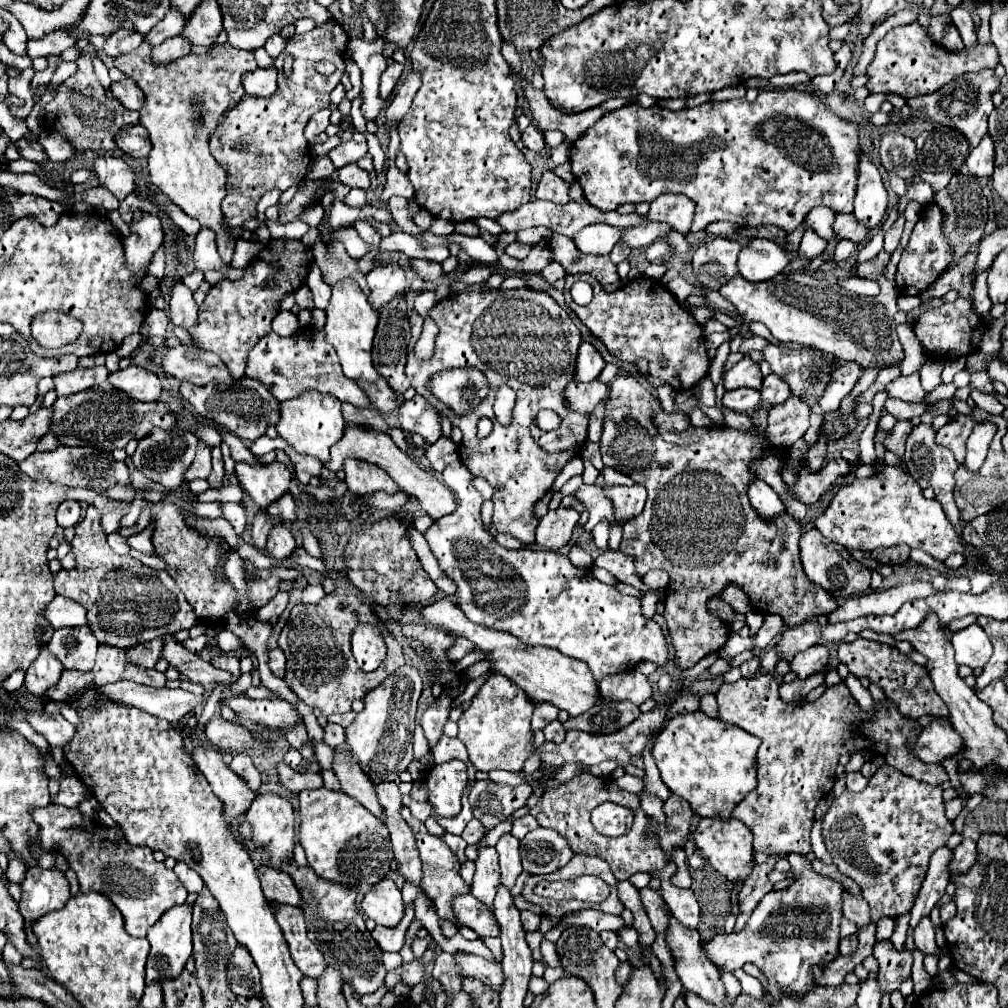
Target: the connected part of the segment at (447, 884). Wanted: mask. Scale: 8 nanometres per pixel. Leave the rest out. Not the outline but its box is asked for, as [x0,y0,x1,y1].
[401,808,471,922]

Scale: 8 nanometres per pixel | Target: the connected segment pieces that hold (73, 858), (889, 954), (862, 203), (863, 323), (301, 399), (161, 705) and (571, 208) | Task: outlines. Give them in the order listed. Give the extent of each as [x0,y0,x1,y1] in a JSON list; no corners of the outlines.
[[31,804,187,938],[873,942,913,994],[855,154,889,228],[719,272,903,368],[277,390,345,462],[99,682,205,724],[497,198,647,236]]

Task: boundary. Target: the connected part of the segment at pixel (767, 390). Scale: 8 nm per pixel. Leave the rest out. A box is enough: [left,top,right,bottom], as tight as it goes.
[761,374,791,408]

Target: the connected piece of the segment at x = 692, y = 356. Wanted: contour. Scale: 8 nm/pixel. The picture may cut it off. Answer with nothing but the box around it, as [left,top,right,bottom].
[565,274,709,392]

